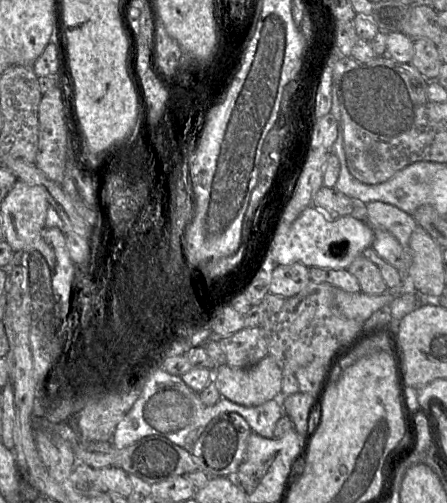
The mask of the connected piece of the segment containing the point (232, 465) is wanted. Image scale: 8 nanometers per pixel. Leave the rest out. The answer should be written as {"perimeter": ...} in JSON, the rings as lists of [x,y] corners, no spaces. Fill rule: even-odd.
{"perimeter":[[[235,412],[223,413],[214,418],[206,426],[191,453],[197,458],[201,469],[210,477],[229,477],[235,479],[235,474],[246,456],[251,428],[247,421]]]}

